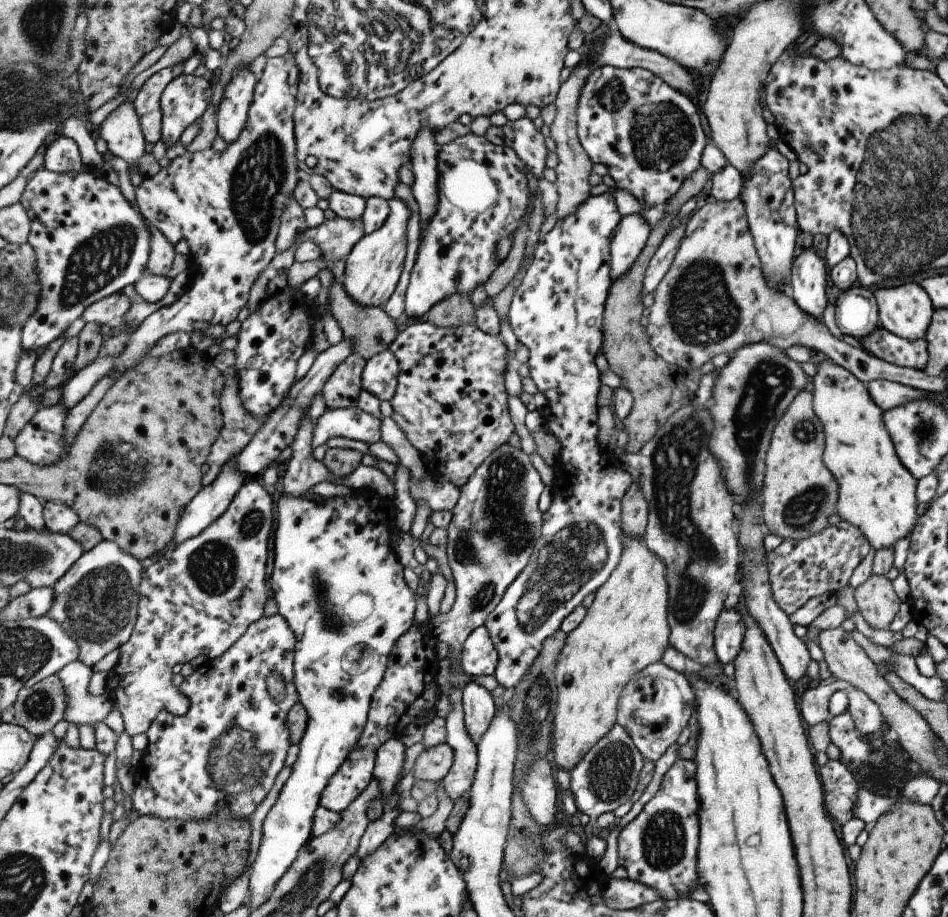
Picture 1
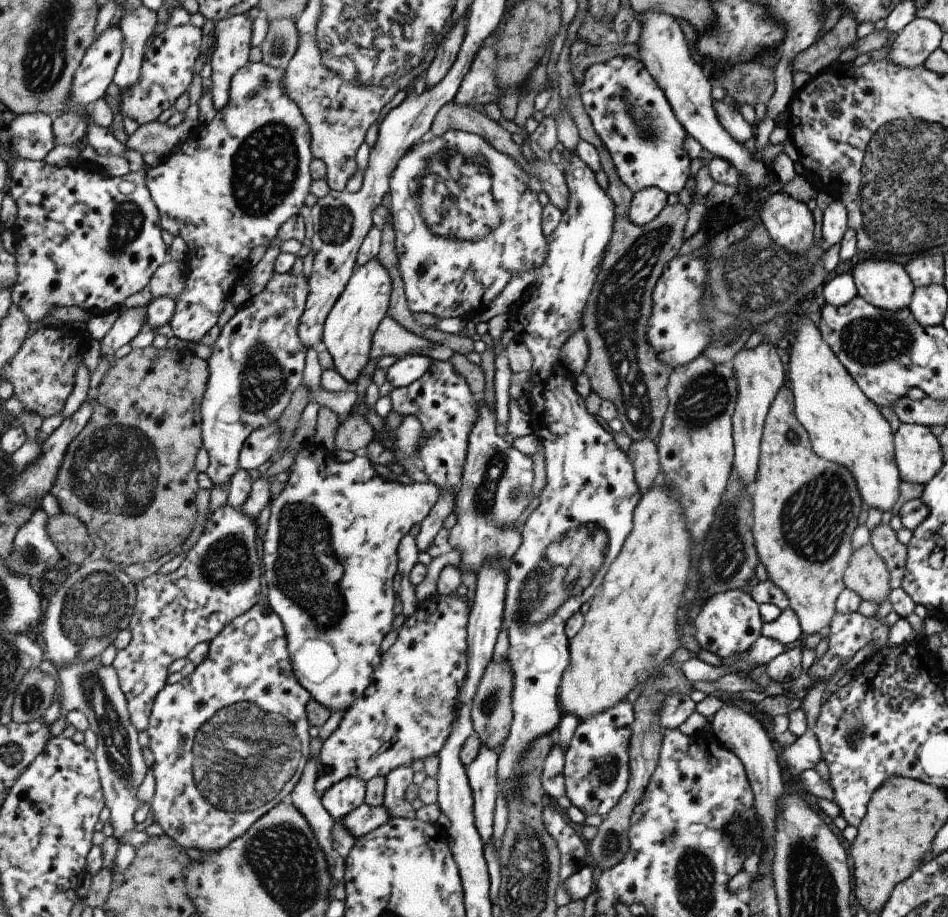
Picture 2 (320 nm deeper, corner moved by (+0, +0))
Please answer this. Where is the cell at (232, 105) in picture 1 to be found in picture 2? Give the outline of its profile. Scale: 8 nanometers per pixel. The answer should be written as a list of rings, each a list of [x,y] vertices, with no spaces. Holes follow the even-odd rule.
[[[245,13],[216,21],[211,32],[215,38],[214,50],[210,59],[211,80],[213,82],[211,91],[218,110],[224,109],[230,101],[235,73],[249,62],[249,54],[251,54],[251,48],[253,48],[251,46],[251,24],[253,24],[253,20]]]

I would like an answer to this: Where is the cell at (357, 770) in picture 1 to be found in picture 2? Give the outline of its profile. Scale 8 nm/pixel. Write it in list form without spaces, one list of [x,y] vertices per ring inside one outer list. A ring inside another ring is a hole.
[[[354,775],[344,778],[322,796],[322,803],[334,819],[345,818],[366,803],[366,781]]]

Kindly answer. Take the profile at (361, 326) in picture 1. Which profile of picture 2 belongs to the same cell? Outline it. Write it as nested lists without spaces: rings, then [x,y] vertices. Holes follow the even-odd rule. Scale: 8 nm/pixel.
[[[387,315],[375,333],[374,348],[371,349],[370,357],[373,364],[382,356],[399,356],[400,359],[438,345],[440,344],[409,332],[397,320]]]

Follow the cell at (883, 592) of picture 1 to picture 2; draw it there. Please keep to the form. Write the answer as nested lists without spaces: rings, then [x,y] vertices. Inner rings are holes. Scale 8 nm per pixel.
[[[871,543],[861,545],[850,554],[847,566],[843,571],[842,579],[845,588],[856,592],[862,600],[873,600],[877,604],[880,604],[891,591],[888,583],[889,575],[887,567],[882,558],[879,558]]]

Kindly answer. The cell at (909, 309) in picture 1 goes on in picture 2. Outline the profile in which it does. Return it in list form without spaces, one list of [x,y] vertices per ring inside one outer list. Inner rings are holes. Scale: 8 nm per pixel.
[[[863,259],[853,266],[850,275],[857,295],[888,311],[907,307],[915,288],[903,267],[889,260]]]

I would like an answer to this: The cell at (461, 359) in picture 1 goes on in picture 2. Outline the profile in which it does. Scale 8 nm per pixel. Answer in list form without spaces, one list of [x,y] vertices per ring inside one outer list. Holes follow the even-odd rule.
[[[434,360],[427,374],[411,386],[394,387],[389,396],[393,409],[401,416],[417,415],[421,419],[425,442],[419,450],[420,465],[429,475],[430,482],[442,488],[439,502],[420,524],[420,531],[416,536],[420,552],[425,552],[434,544],[445,520],[455,513],[456,496],[463,481],[464,466],[468,457],[469,436],[478,419],[480,395],[471,394],[467,380],[455,372],[451,362]]]

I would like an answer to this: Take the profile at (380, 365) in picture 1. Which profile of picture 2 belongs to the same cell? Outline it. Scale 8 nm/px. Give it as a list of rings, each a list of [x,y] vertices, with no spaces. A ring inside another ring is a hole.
[[[413,353],[401,357],[387,368],[386,380],[394,387],[411,386],[427,374],[434,360],[429,356]]]

